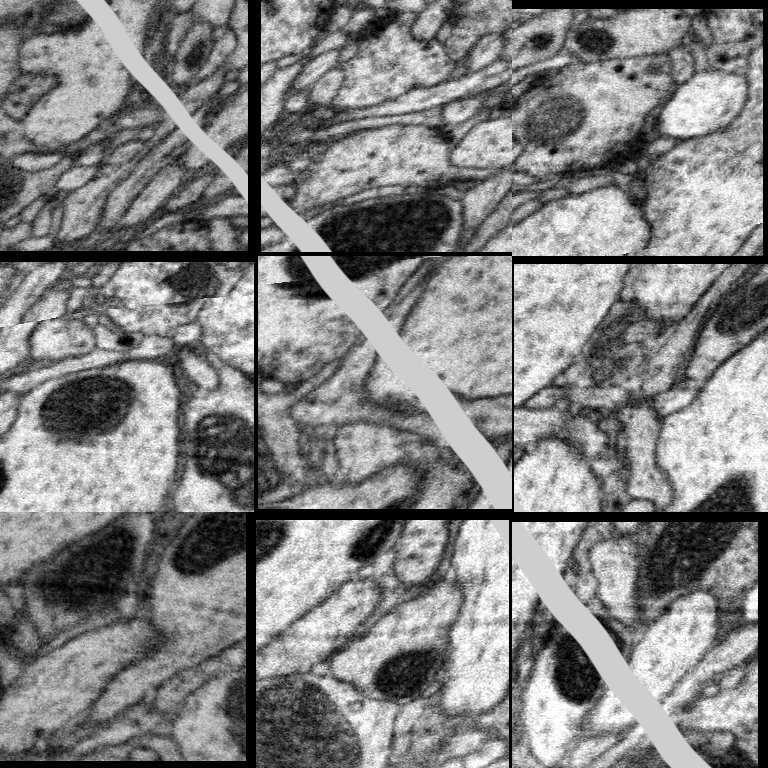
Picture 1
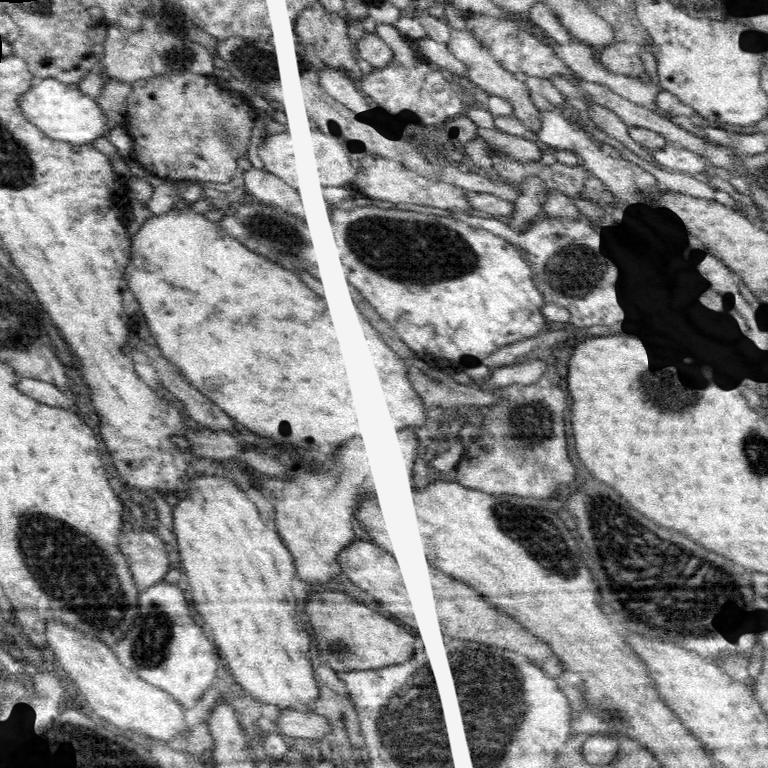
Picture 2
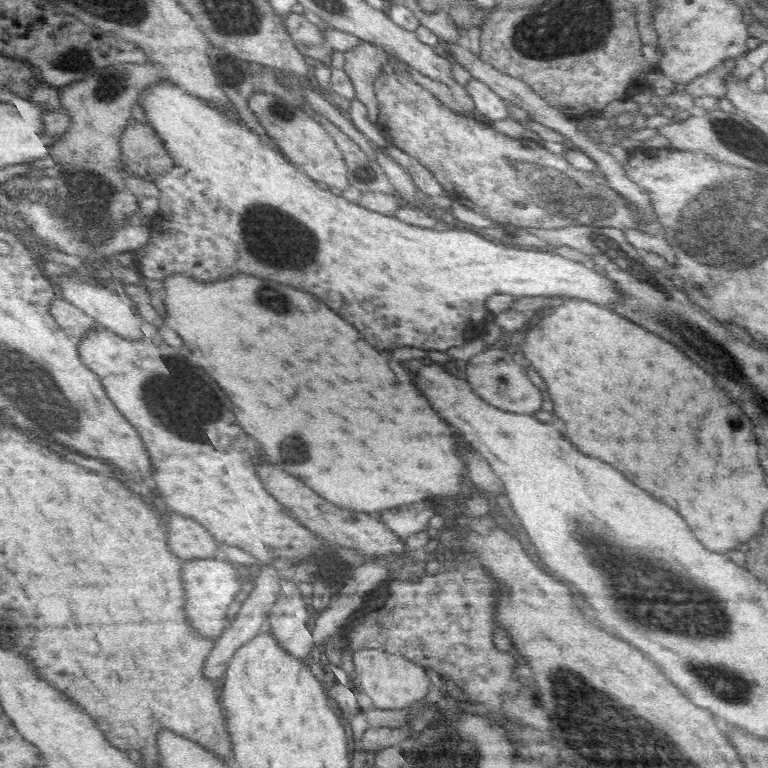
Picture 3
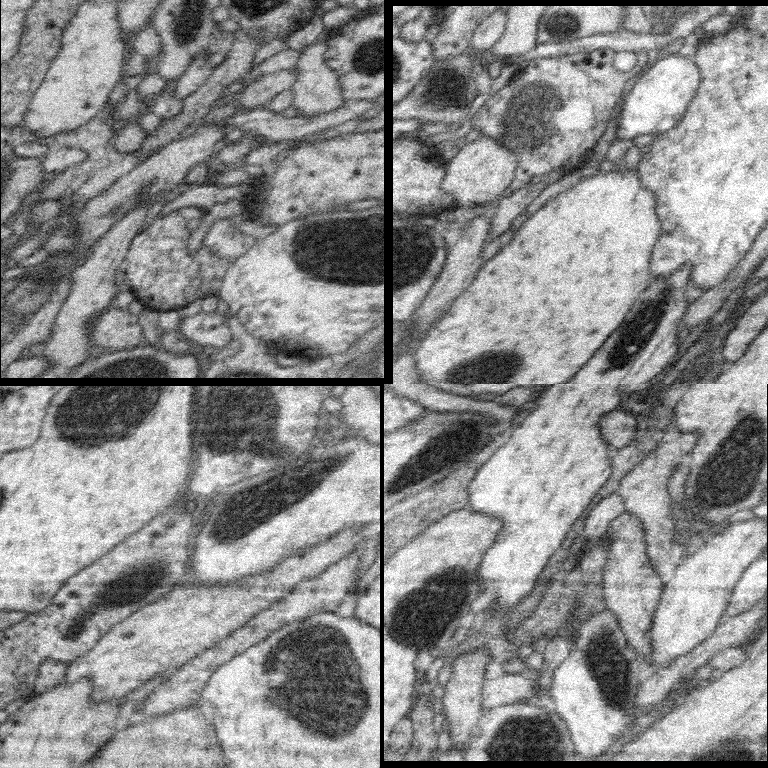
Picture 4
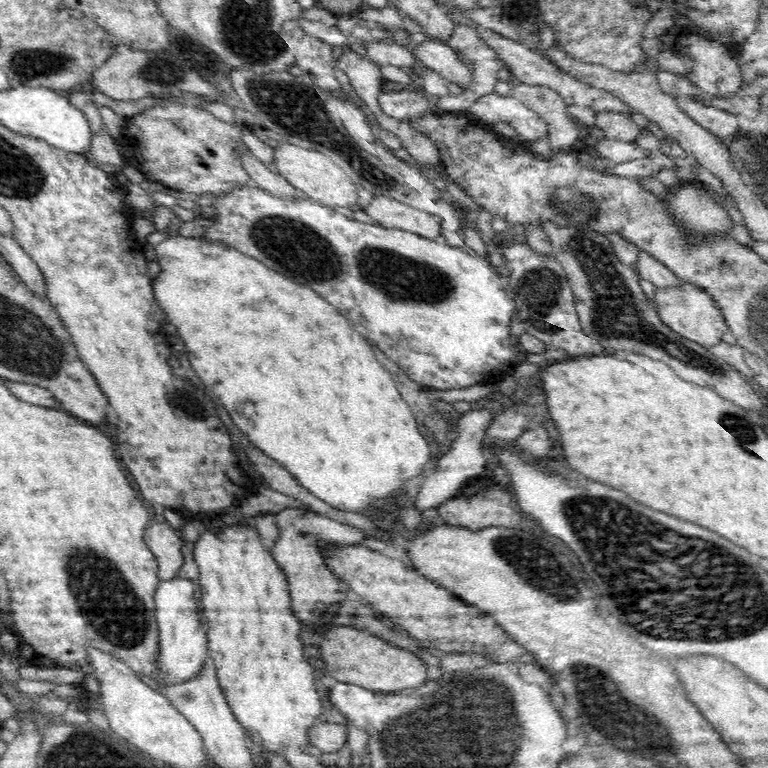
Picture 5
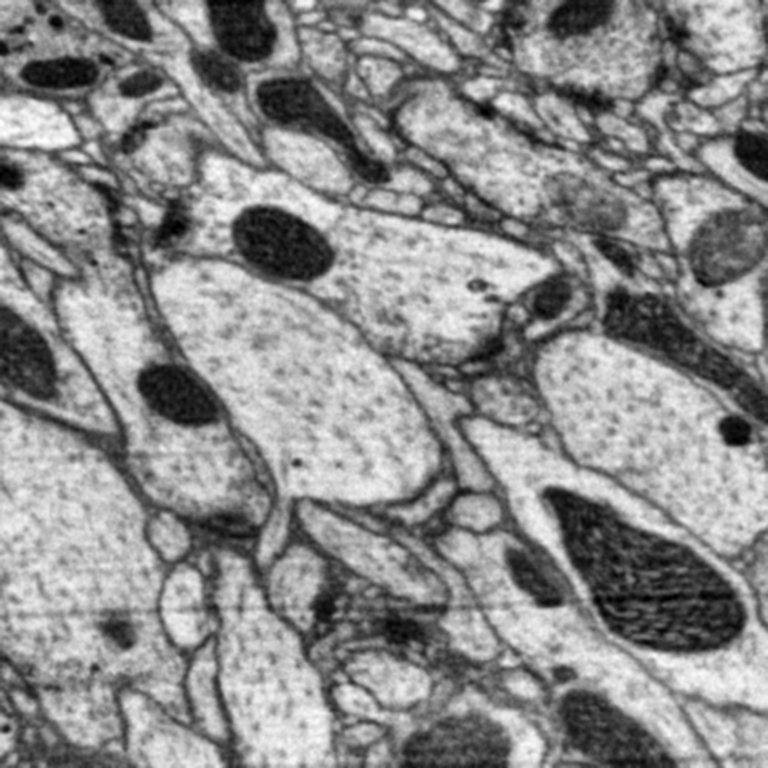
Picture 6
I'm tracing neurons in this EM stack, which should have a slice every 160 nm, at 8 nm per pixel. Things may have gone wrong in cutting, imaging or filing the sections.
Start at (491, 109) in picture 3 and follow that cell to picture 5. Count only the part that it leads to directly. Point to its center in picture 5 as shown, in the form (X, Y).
(492, 109)

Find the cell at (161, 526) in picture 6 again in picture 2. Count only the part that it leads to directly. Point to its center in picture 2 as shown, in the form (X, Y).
(146, 552)

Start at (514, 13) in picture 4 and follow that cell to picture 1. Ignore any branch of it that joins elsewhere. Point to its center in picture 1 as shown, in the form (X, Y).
(540, 37)

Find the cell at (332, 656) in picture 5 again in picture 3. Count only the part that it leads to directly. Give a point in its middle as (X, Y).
(390, 682)

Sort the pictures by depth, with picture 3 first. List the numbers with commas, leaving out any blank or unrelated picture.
3, 6, 5, 2, 1, 4

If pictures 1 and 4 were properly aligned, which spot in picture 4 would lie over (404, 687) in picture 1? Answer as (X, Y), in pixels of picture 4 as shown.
(420, 641)

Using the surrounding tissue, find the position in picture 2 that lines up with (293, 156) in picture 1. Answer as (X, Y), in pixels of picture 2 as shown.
(499, 162)

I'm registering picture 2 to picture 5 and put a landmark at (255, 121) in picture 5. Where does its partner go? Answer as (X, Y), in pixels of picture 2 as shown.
(243, 109)

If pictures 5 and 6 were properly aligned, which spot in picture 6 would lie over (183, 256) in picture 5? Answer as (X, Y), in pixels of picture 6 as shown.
(171, 247)

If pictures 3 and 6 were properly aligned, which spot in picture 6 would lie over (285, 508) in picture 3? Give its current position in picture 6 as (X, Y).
(278, 519)

